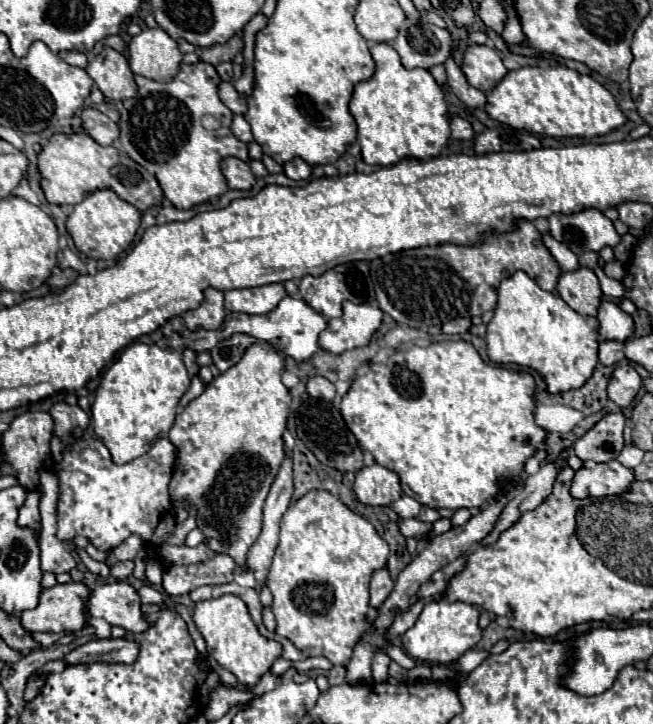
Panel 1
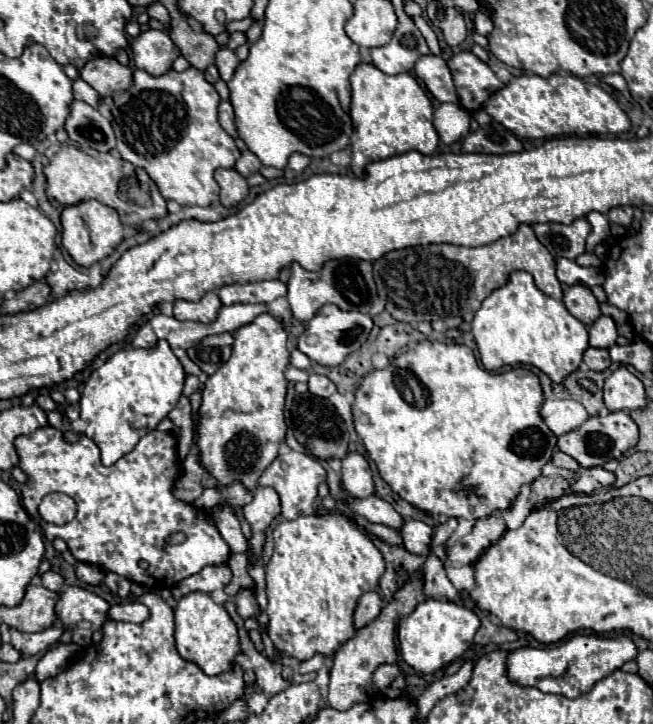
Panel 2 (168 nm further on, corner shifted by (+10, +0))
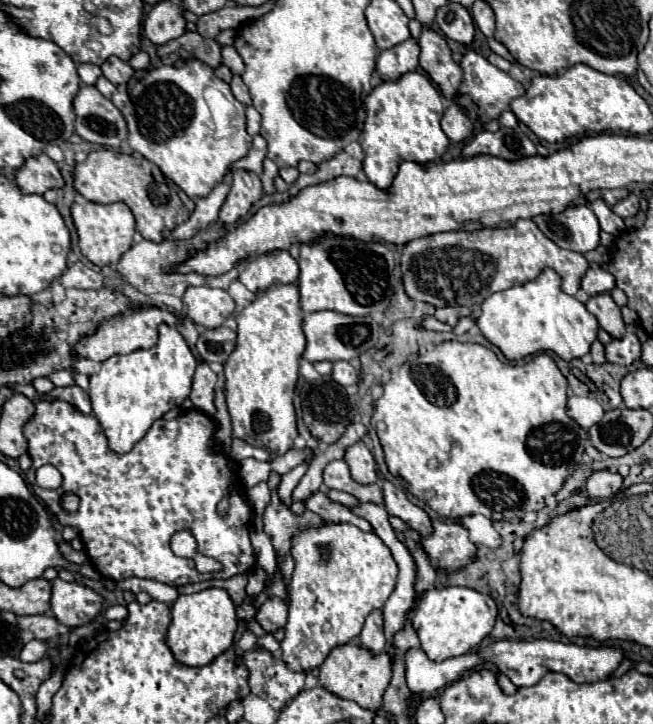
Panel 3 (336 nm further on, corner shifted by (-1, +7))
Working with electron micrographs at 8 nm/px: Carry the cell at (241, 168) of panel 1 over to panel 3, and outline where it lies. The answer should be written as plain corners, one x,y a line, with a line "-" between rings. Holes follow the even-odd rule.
233,169
231,191
221,207
219,219
223,223
235,223
239,217
247,215
251,205
263,195
261,179
257,173
247,169

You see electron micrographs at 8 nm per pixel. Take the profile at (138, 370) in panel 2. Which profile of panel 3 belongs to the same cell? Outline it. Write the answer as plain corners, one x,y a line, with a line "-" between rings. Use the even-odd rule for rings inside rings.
165,323
159,329
159,341
155,347
137,349
103,361
99,373
89,377
89,397
93,413
109,439
109,447
115,453
129,453
157,419
161,419
169,409
181,407
181,403
189,397
195,367
197,359
181,333

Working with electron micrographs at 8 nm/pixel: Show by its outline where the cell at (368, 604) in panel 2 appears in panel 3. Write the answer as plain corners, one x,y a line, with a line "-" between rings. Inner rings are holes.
375,609
363,625
363,631
359,635
359,643
373,653
381,653
385,649
385,637
383,637
383,611

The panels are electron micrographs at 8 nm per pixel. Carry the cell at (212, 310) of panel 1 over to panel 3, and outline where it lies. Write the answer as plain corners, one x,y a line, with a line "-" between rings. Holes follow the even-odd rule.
189,287
183,295
185,315
205,329
215,329
233,315
235,303
225,289
219,287

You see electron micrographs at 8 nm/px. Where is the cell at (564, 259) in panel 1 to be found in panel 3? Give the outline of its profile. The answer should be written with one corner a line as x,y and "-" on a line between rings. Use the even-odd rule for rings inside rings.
589,267
587,273
581,279
581,289
587,295
599,295
599,293
607,293
615,287
615,277
611,277
611,273
603,267

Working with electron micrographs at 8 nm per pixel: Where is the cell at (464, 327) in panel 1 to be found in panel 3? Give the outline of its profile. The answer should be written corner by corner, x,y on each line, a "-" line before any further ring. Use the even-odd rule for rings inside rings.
454,305
453,307
443,307
443,309
437,309
435,311
435,319
447,323
447,325
457,325
457,321
462,317
470,316
470,310
467,307
461,307

